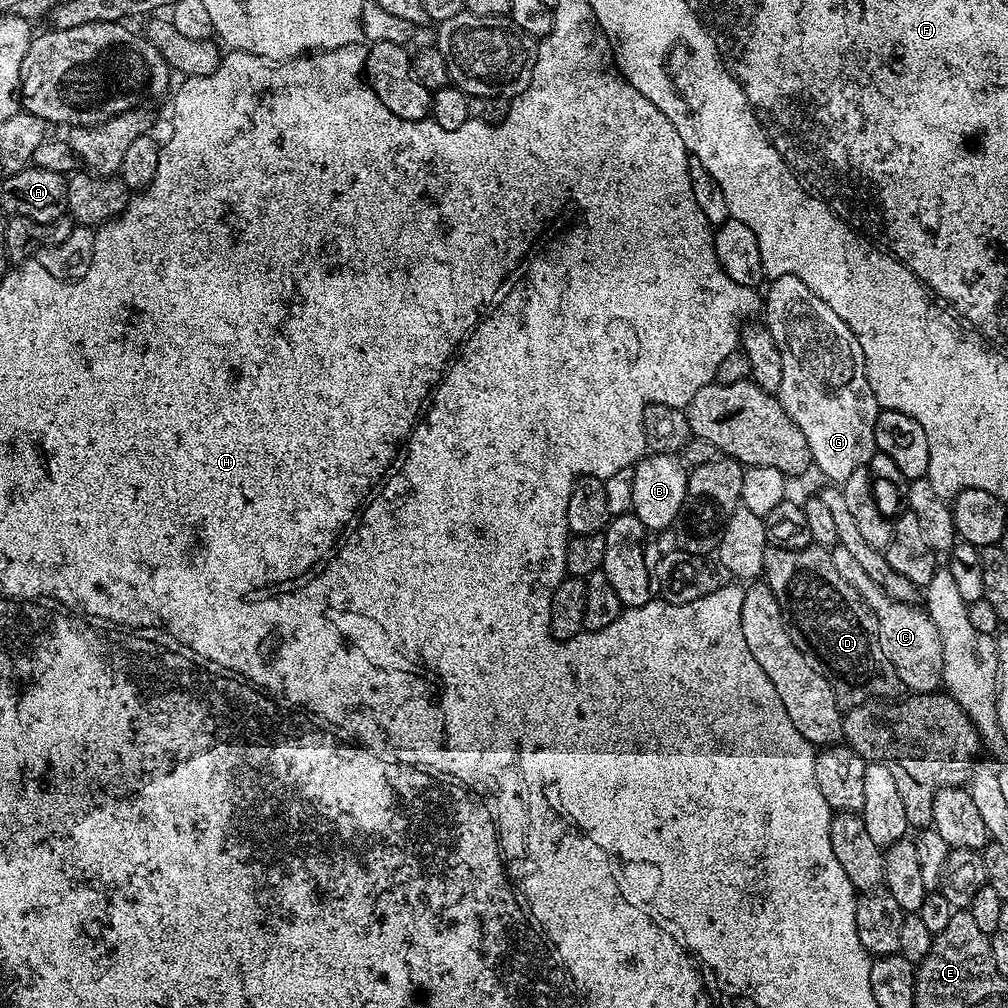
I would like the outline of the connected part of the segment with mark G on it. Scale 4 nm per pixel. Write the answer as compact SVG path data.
M778 276L767 288L768 293L765 291L762 296L762 320L782 358L782 386L778 393L780 405L786 414L790 414L794 426L802 430L806 446L810 446L815 471L820 471L828 479L825 481L842 482L850 478L854 470L868 468L872 456L877 455L874 422L882 409L874 398L874 390L870 390L862 346L858 346L854 330L850 330L850 326L846 326L846 322L842 322L842 318L838 318L838 314L834 314L834 310L830 310L830 306L826 306L826 302L822 302L822 298L802 282L802 278Z

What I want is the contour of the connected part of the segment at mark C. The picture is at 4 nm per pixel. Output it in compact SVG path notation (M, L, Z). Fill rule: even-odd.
M837 546L831 549L831 554L838 574L842 574L842 578L846 578L846 582L850 582L854 590L858 590L864 605L874 614L882 654L896 672L897 681L903 687L905 684L908 687L907 691L912 694L937 691L944 678L942 638L938 634L938 626L934 626L927 611L923 607L903 604L886 595L874 582L874 578L870 578L870 574L866 574L866 570L858 566L856 559L850 555L850 550Z

